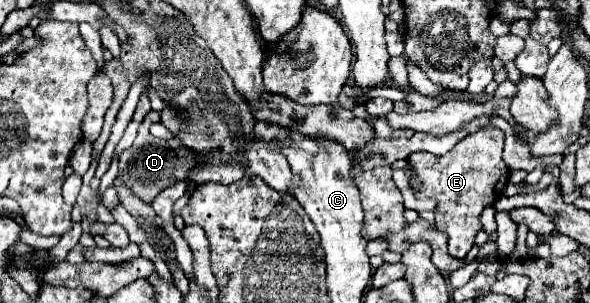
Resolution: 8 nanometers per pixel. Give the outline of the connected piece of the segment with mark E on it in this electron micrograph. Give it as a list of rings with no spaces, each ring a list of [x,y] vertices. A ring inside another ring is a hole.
[[[484,127],[464,141],[454,145],[454,149],[442,157],[432,153],[412,153],[408,163],[416,169],[422,183],[420,195],[436,201],[436,229],[448,235],[448,253],[456,259],[464,259],[474,245],[476,233],[482,229],[480,213],[486,205],[494,205],[504,193],[508,183],[508,167],[502,161],[504,131],[496,127]]]

